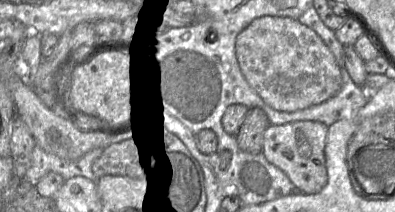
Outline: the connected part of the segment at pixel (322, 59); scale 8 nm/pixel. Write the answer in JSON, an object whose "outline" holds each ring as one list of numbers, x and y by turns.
{"outline":[[262,16,236,39,243,76,262,100,281,112,295,112,323,103,342,87,341,68,322,39,310,27,289,17]]}

